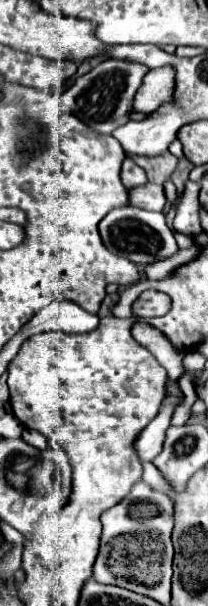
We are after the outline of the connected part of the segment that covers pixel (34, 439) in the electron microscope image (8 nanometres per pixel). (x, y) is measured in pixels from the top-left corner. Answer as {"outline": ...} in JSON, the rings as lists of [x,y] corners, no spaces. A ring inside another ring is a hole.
{"outline":[[[23,429],[23,433],[21,433],[21,439],[25,441],[25,443],[29,443],[29,445],[33,445],[33,447],[37,447],[37,449],[47,449],[49,445],[47,445],[47,439],[39,433],[39,431],[35,431],[35,429]]]}

